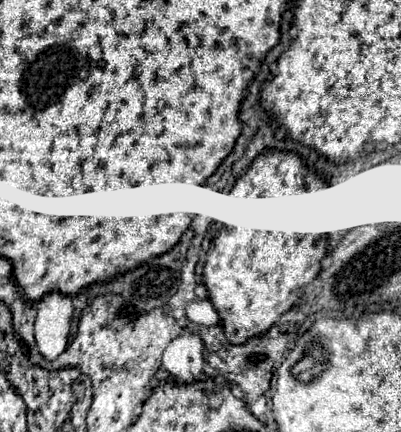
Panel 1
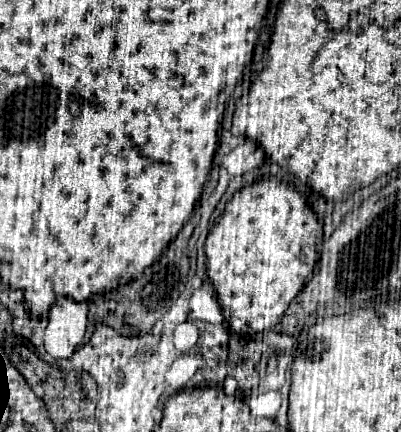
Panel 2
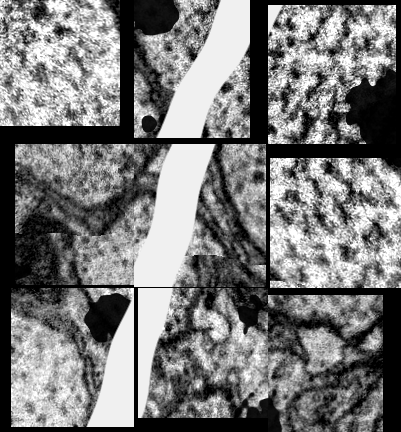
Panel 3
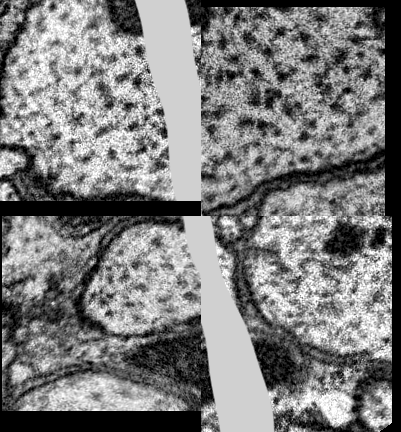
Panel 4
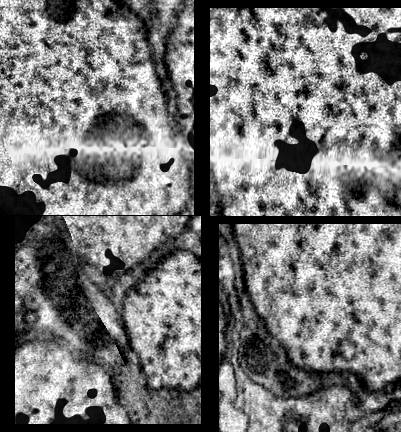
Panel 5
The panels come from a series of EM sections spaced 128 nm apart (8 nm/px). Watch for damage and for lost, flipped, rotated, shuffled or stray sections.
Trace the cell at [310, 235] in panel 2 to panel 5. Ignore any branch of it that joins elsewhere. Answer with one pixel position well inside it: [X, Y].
[172, 317]

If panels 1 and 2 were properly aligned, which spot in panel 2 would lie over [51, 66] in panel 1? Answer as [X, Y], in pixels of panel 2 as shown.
[38, 95]

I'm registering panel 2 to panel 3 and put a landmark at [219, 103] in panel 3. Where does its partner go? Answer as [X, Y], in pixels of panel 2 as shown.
[197, 99]

